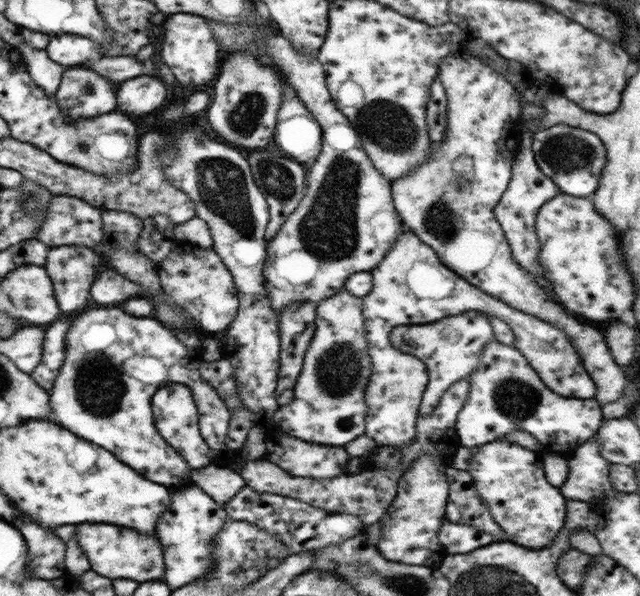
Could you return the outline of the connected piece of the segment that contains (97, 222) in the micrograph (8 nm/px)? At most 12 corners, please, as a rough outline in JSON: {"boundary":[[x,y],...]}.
{"boundary":[[54,197],[34,238],[50,248],[100,246],[100,210]]}

